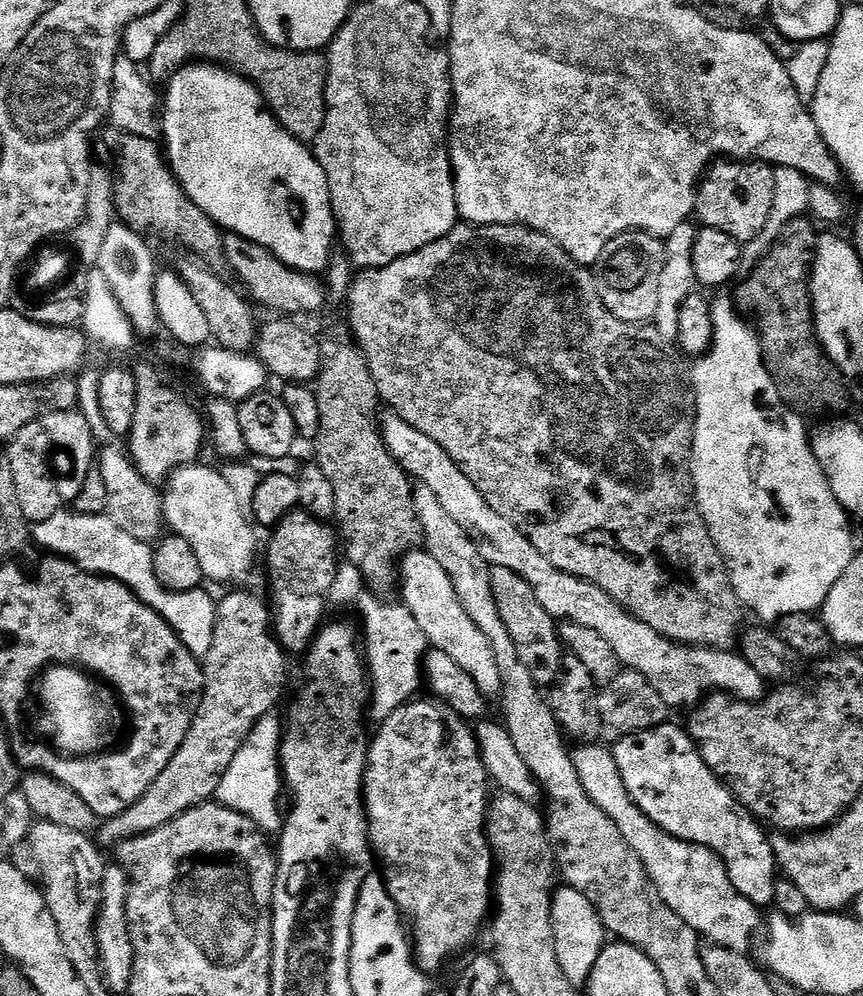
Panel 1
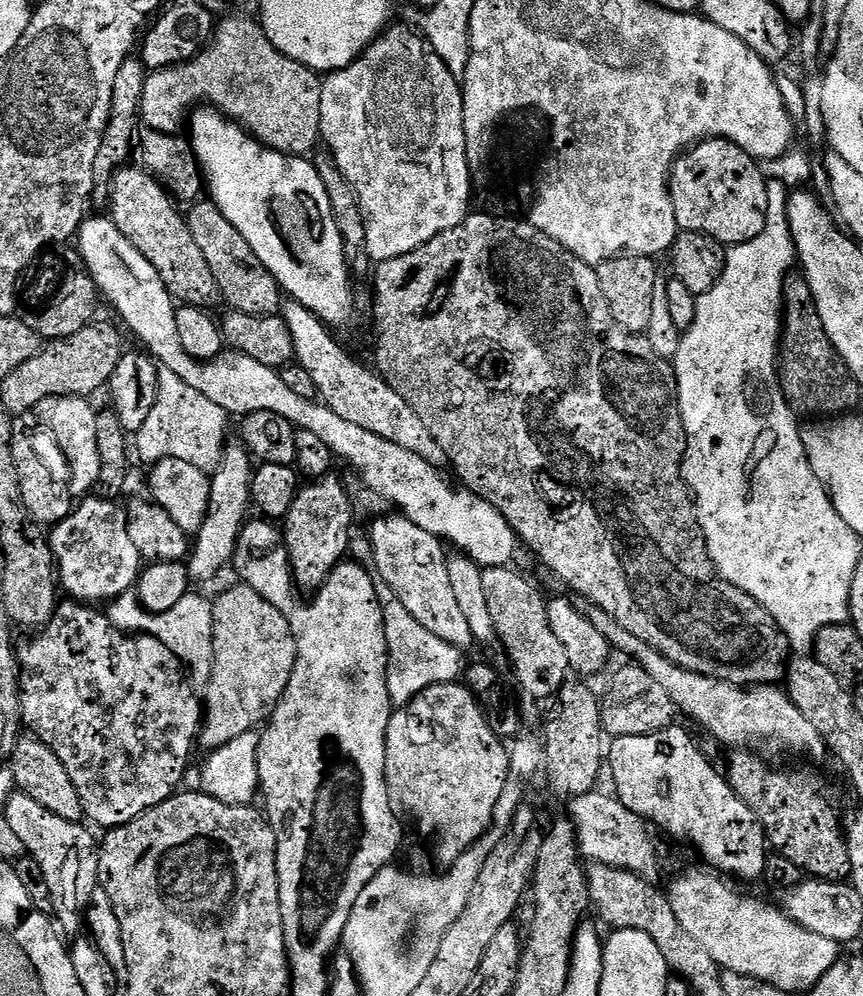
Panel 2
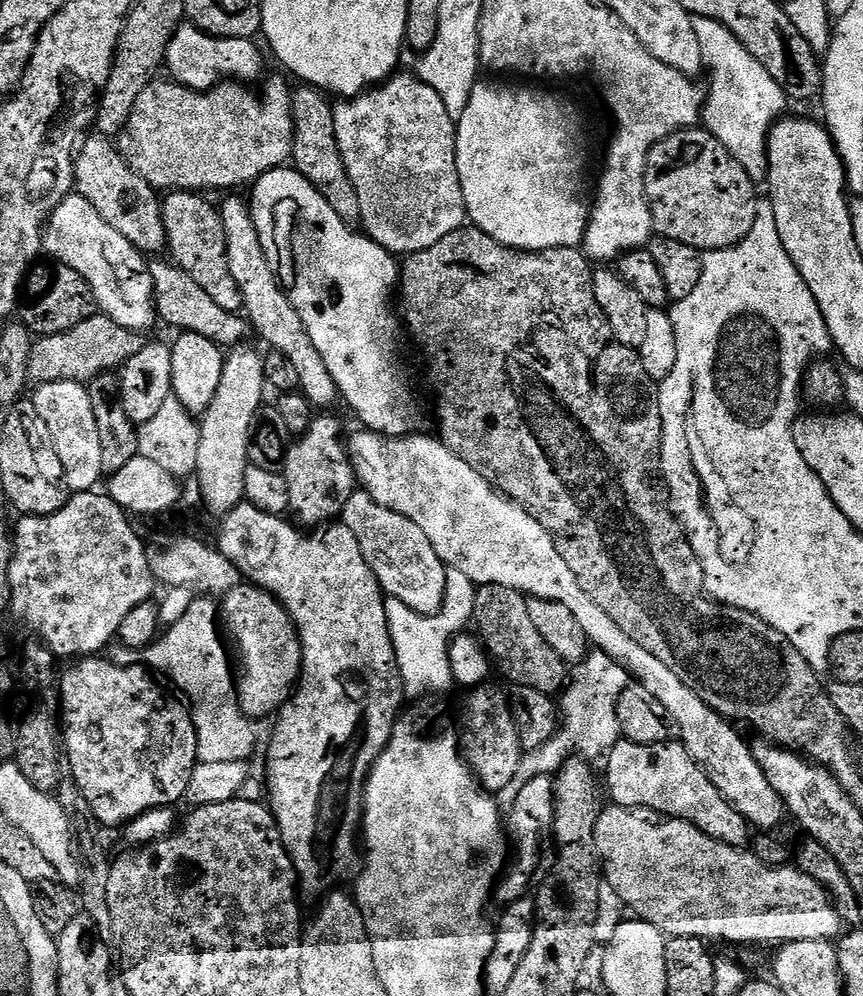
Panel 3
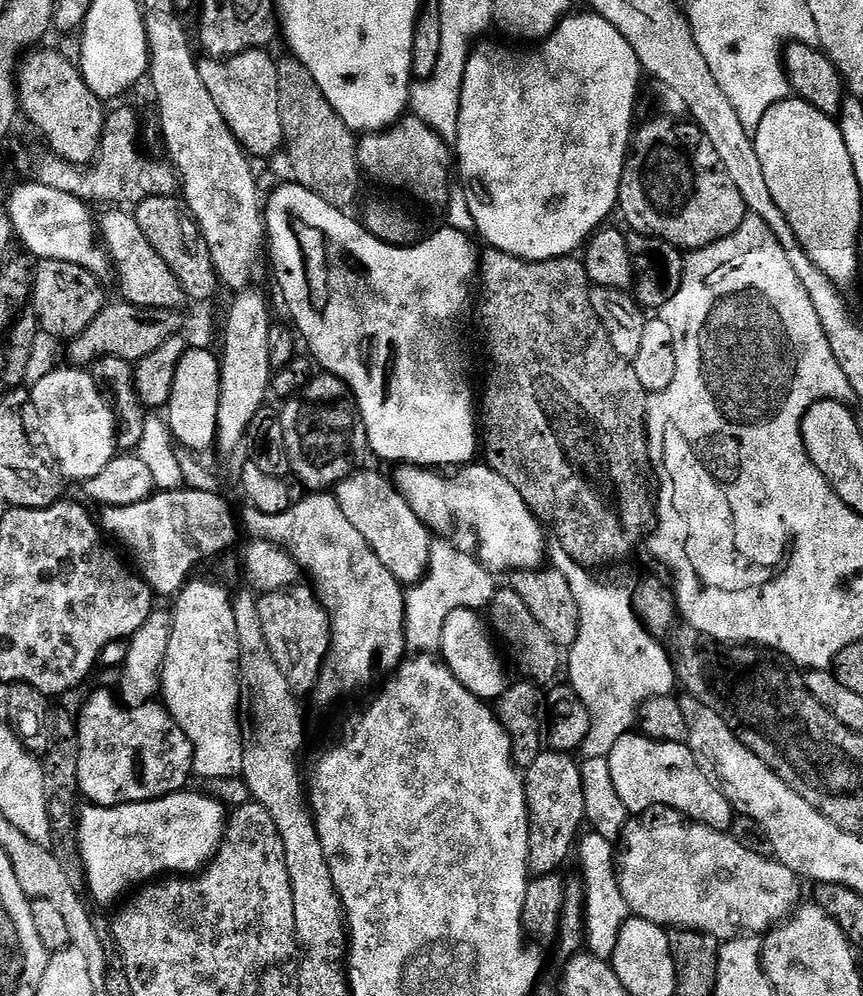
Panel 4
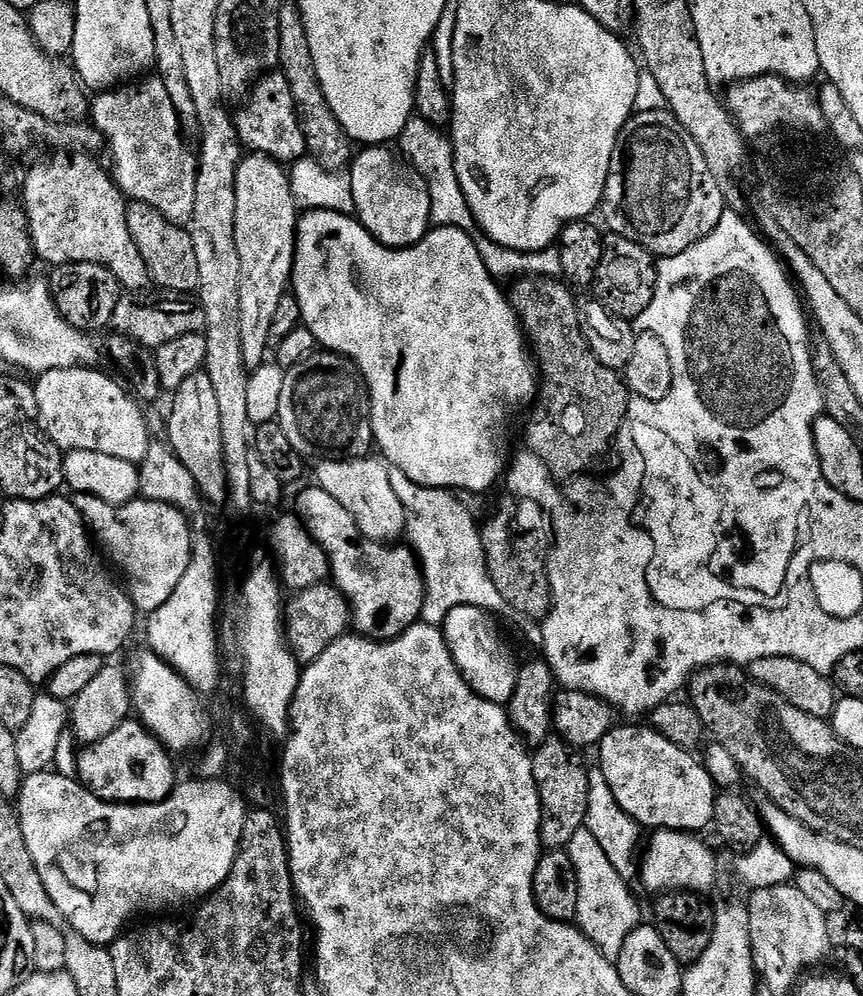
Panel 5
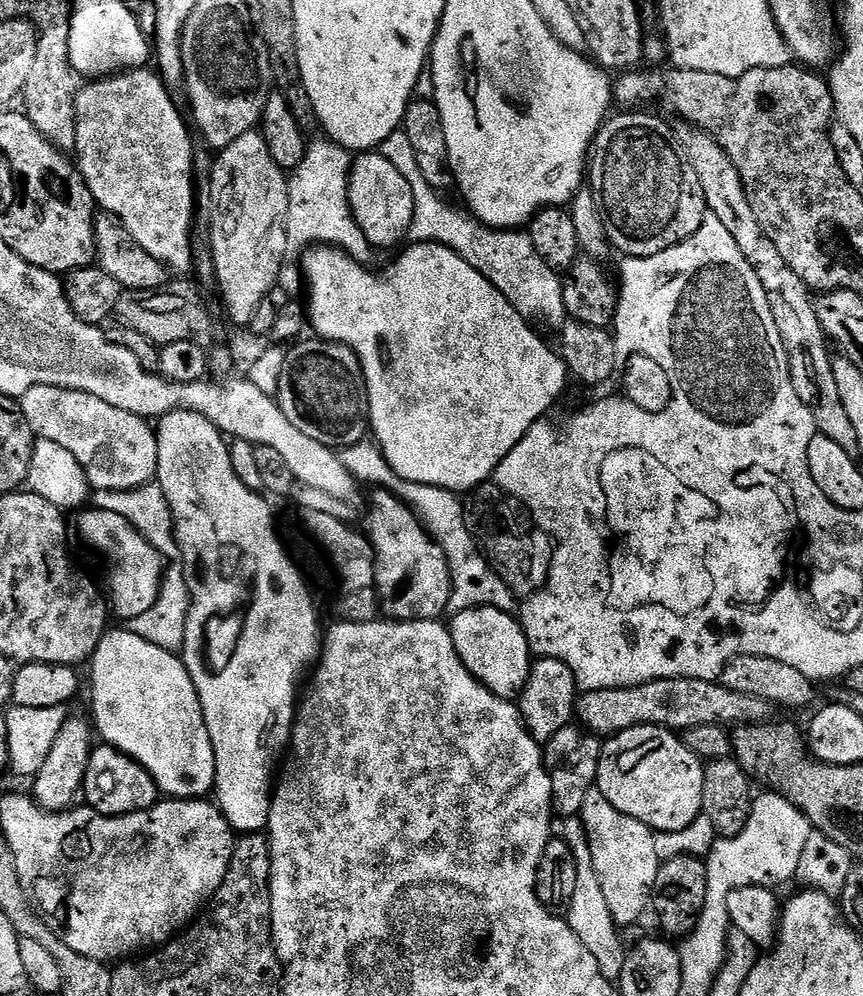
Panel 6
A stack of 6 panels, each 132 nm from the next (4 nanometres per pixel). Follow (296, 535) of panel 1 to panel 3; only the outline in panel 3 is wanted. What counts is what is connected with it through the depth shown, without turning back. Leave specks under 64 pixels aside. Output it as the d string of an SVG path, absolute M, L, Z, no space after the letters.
M320 414L303 436L289 447L288 457L283 466L284 477L290 486L288 512L297 525L315 530L339 521L344 515L346 502L358 491L356 471L348 455L344 424L332 414Z

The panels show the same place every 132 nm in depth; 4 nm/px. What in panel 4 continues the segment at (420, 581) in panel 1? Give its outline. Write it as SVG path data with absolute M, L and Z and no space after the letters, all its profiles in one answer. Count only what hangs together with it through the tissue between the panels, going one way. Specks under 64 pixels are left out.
M353 471L341 484L336 485L334 495L338 506L350 518L354 530L366 538L370 550L378 554L378 562L394 574L401 585L419 583L428 570L428 555L431 553L430 530L414 514L412 507L402 498L395 483L380 472Z

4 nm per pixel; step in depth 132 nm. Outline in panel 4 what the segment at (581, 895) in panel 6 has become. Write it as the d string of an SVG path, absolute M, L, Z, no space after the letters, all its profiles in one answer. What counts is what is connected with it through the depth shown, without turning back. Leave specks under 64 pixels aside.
M595 832L585 833L578 842L576 858L582 866L585 889L585 935L589 953L600 960L611 959L617 946L618 934L630 913L626 900L622 898L616 850L613 843Z

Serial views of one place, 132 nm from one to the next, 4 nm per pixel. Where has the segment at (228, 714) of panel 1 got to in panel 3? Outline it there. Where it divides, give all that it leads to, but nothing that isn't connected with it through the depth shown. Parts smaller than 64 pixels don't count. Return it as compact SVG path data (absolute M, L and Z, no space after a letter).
M241 582L219 601L218 619L238 661L236 691L244 715L257 718L279 713L300 679L302 662L300 636L288 611L265 588Z

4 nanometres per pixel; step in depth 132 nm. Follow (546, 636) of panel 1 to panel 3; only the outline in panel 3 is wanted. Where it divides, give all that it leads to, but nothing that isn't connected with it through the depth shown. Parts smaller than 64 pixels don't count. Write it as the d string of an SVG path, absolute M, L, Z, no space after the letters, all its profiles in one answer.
M481 584L476 589L473 614L474 628L477 628L475 631L483 647L494 661L495 667L500 667L501 674L508 682L530 686L534 690L549 694L559 693L565 687L564 660L558 654L554 654L554 650L550 650L546 638L542 638L534 622L530 622L525 593L516 588Z

